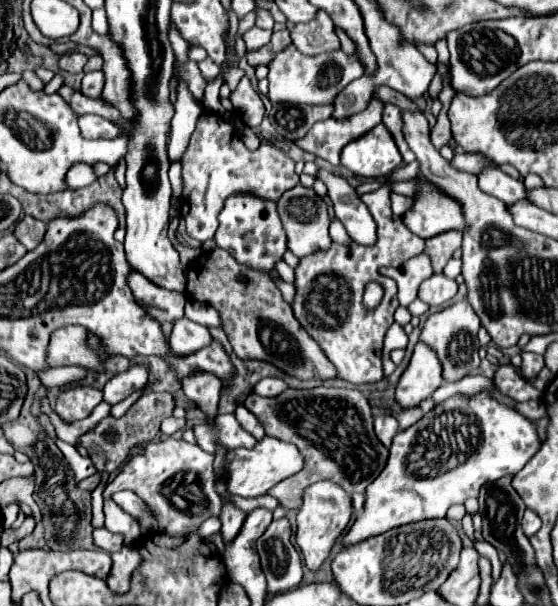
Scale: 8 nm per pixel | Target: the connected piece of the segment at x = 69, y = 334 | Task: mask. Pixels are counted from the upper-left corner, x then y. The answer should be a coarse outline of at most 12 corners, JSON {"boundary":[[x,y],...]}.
{"boundary":[[86,327],[56,329],[48,367],[80,365],[100,371],[102,359],[86,345]]}

